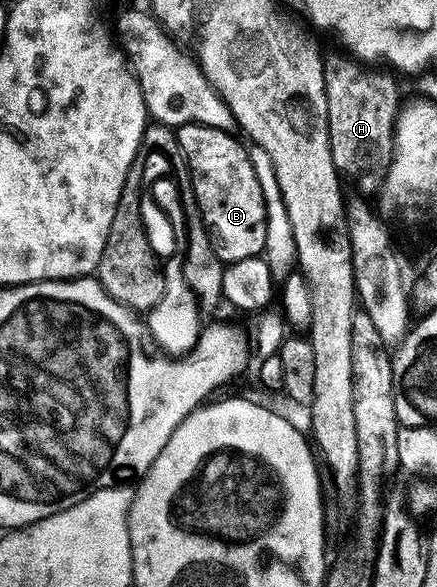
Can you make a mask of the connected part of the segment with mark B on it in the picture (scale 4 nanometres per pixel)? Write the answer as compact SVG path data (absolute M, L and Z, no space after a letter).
M185 123L177 128L176 134L182 158L190 170L202 224L210 234L210 244L214 246L215 255L226 265L261 256L266 247L266 195L262 192L262 183L258 180L258 171L254 168L249 153L233 139L235 136L231 132L212 129L199 123Z

